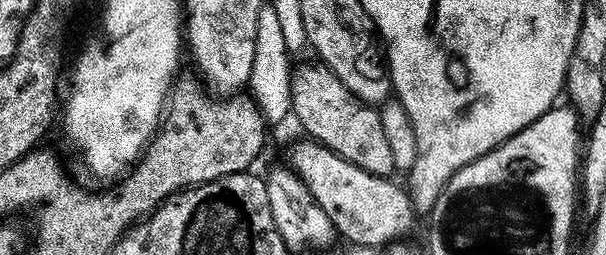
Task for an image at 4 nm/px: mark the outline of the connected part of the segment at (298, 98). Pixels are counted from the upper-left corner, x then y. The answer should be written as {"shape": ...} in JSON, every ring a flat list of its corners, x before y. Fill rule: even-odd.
{"shape":[[312,63,305,67,297,66,292,76,291,114,300,122,304,130,301,132,326,149,338,153,338,157,366,169,366,173,391,176,396,171,393,150,386,141,379,110,373,104,363,103,354,97,354,93,338,81,330,68]]}

